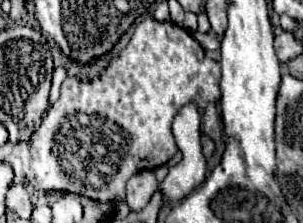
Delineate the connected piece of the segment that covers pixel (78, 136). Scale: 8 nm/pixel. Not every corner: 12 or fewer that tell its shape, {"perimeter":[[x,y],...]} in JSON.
{"perimeter":[[143,16],[97,78],[63,80],[31,186],[103,204],[177,152],[199,106],[221,138],[219,62]]}

